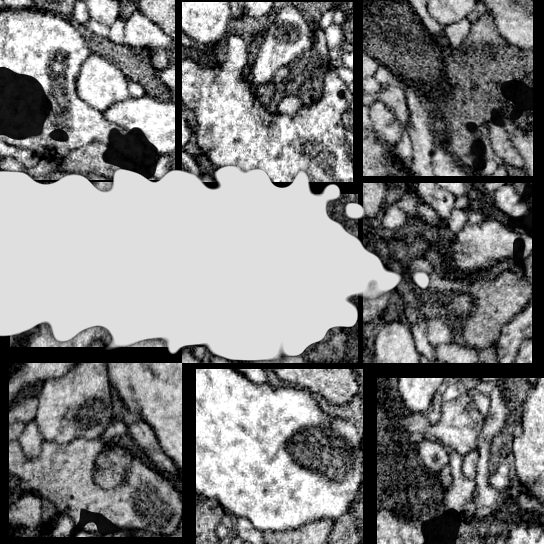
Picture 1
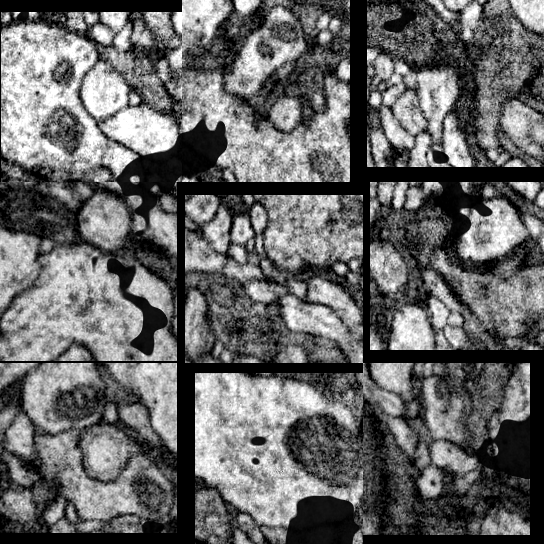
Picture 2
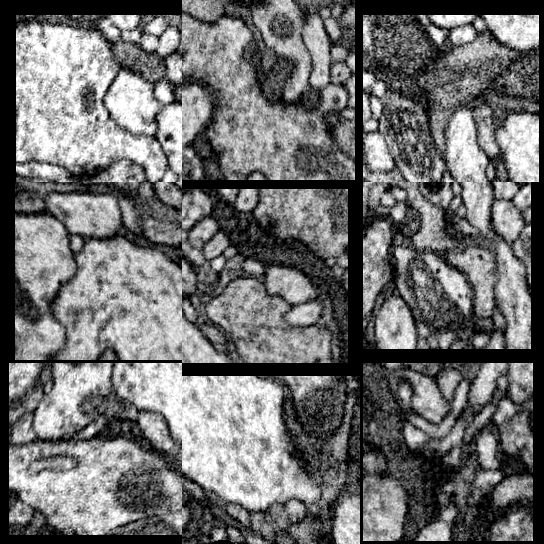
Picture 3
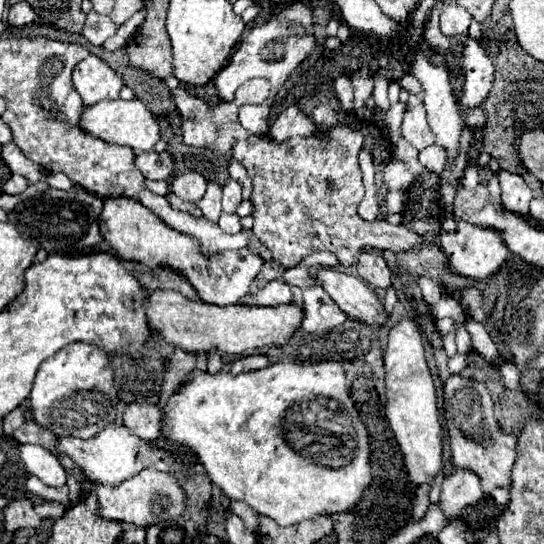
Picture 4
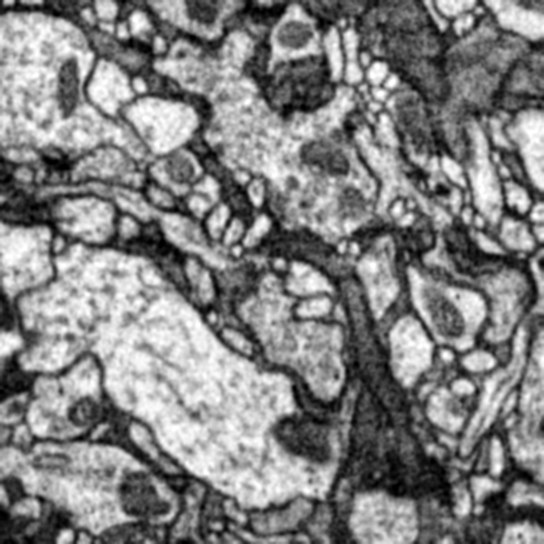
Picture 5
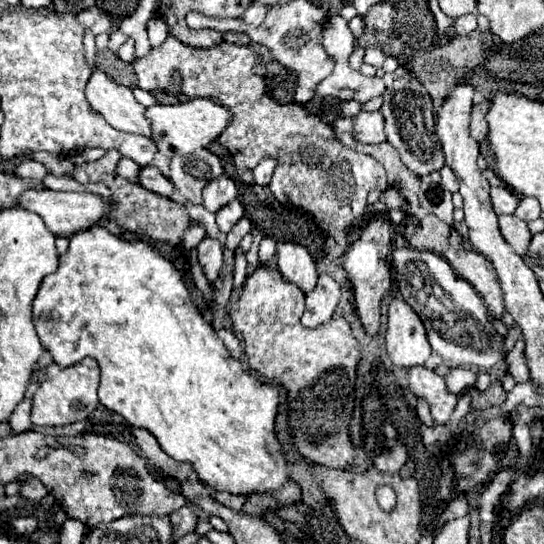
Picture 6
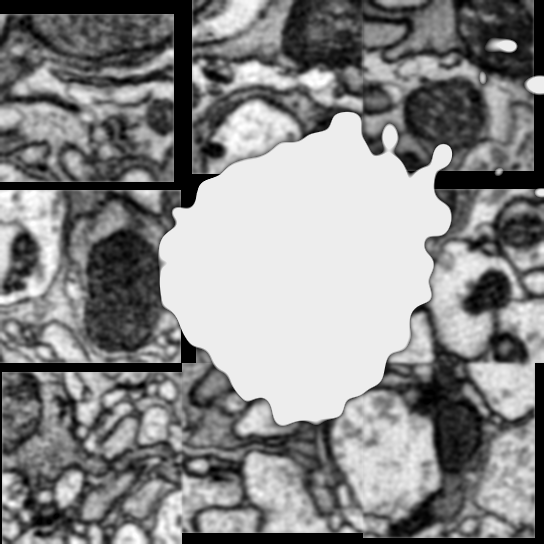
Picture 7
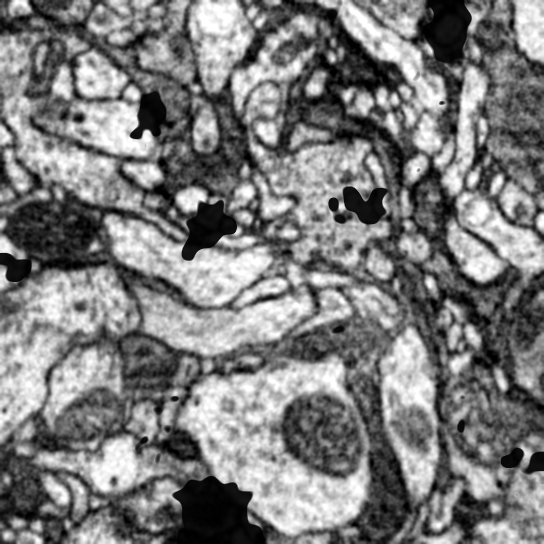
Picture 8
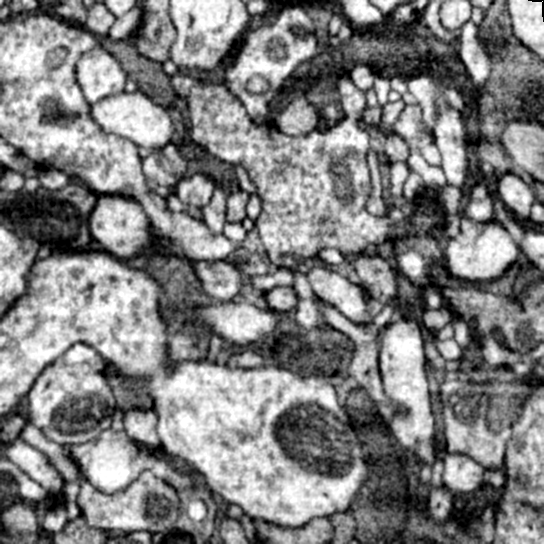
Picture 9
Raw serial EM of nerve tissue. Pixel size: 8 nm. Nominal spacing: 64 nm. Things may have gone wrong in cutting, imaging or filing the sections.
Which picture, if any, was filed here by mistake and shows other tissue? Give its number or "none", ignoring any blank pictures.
7

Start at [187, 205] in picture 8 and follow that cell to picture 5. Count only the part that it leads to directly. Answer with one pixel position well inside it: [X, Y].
[208, 193]

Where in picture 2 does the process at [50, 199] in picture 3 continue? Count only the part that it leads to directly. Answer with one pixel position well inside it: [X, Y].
[104, 220]

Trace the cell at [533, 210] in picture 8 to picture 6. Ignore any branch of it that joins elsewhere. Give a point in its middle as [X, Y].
[505, 203]

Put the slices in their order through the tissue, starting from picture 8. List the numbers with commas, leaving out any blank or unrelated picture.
8, 4, 9, 2, 1, 5, 3, 6

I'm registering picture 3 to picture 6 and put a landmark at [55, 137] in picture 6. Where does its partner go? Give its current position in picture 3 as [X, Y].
[72, 152]

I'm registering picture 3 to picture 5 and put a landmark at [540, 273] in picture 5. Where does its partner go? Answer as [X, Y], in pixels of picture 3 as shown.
[522, 256]

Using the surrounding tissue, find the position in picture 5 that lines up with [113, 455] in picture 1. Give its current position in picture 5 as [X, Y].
[109, 453]

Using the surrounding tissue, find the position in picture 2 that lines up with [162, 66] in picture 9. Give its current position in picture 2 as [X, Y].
[162, 78]

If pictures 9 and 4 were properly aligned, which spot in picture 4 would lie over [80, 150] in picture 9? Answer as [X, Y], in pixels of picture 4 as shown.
[84, 152]

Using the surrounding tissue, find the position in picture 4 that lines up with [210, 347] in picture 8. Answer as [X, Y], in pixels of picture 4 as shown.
[216, 354]

